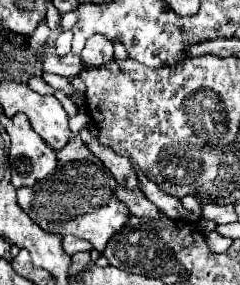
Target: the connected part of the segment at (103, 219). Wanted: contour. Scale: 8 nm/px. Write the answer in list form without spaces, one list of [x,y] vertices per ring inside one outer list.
[[[79,108],[79,112],[69,118],[71,140],[63,150],[59,150],[57,168],[43,182],[37,182],[35,186],[23,186],[17,192],[17,200],[27,216],[43,230],[61,236],[73,234],[91,242],[95,250],[103,252],[107,242],[129,222],[129,210],[115,196],[117,182],[113,174],[103,166],[103,162],[99,162],[99,158],[91,154],[91,150],[79,138],[79,132],[83,128],[89,128],[89,124],[89,114]]]

